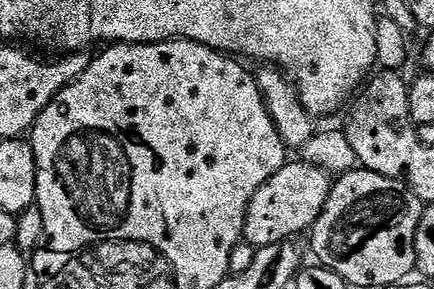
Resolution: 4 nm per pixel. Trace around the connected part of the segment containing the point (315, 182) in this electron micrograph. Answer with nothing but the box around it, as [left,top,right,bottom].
[243,160,333,248]

